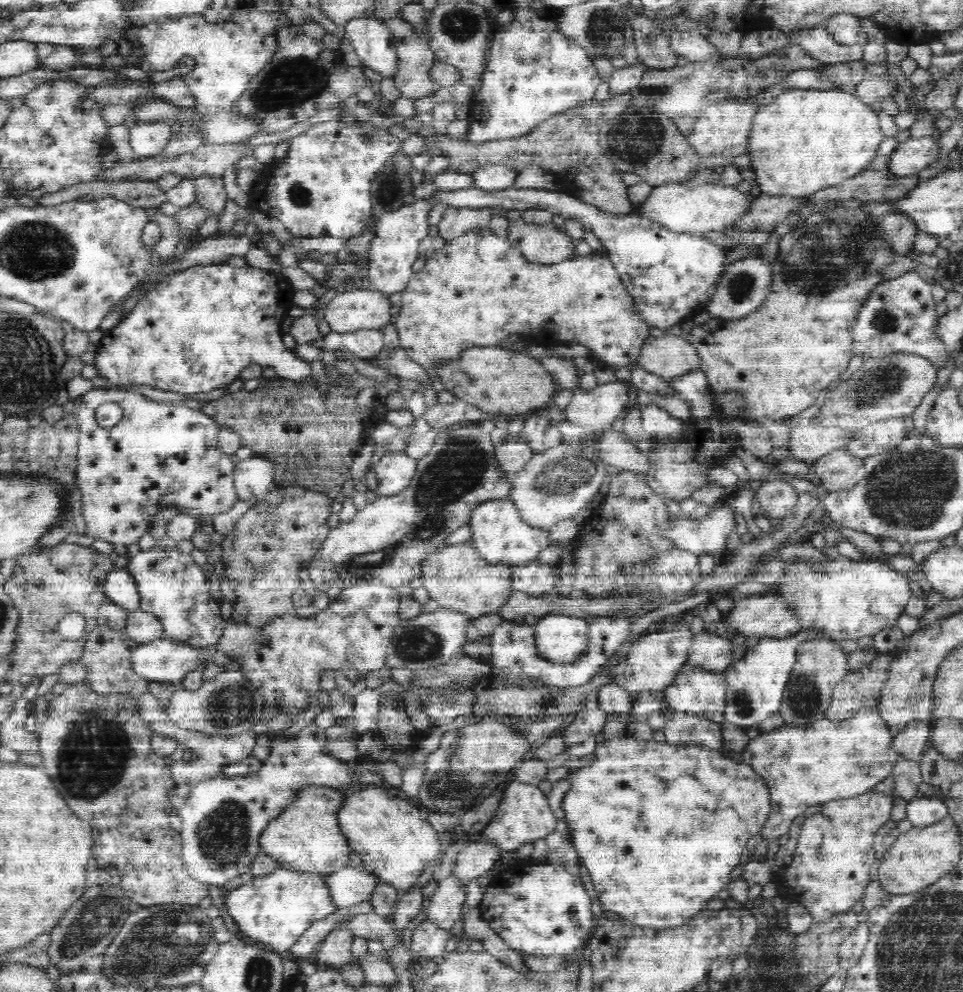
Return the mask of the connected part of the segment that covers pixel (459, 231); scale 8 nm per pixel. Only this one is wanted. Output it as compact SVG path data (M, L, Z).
M447 206L437 227L439 235L447 241L454 240L478 226L489 226L495 211L490 207L468 208Z

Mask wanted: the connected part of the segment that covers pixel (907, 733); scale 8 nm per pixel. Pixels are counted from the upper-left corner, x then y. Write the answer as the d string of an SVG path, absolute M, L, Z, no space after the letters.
M912 723L893 738L893 747L899 758L920 761L930 745L931 723Z

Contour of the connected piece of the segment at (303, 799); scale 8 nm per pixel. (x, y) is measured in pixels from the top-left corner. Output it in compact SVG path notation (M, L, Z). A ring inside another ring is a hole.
M304 784L298 788L280 814L262 830L258 845L260 850L271 856L277 865L292 870L320 870L322 874L333 873L334 870L347 865L349 846L340 829L335 816L342 800L342 790L321 784Z

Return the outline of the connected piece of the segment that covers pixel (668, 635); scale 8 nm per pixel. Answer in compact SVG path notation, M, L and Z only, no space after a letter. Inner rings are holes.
M680 622L672 630L657 631L638 638L627 652L626 660L615 666L615 684L633 700L646 690L663 691L687 662L694 635L688 626Z

